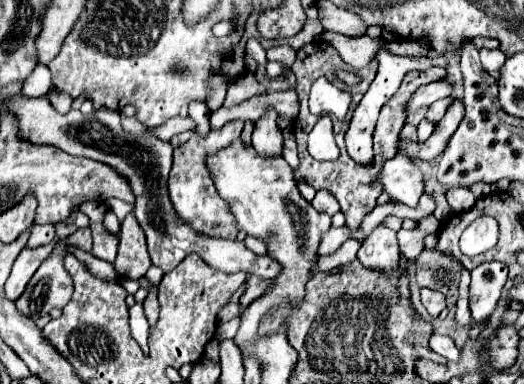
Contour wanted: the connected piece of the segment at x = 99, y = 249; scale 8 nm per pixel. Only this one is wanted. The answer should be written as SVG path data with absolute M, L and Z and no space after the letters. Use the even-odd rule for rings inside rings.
M99 207L99 217L91 217L89 227L93 231L93 249L91 249L91 253L99 259L105 259L105 261L113 263L115 255L117 255L117 235L113 235L105 229L101 207Z

